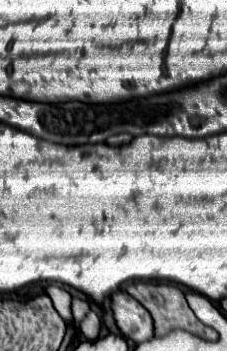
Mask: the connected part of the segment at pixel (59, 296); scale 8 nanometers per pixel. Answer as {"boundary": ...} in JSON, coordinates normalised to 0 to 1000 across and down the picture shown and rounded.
{"boundary":[[[220,812],[220,818],[203,818],[203,835],[211,835],[211,846],[229,852],[229,863],[238,863],[238,875],[247,875],[247,886],[264,892],[264,903],[282,903],[282,915],[295,923],[322,920],[322,900],[308,897],[308,835],[291,835],[273,818],[256,818],[256,812]]]}

